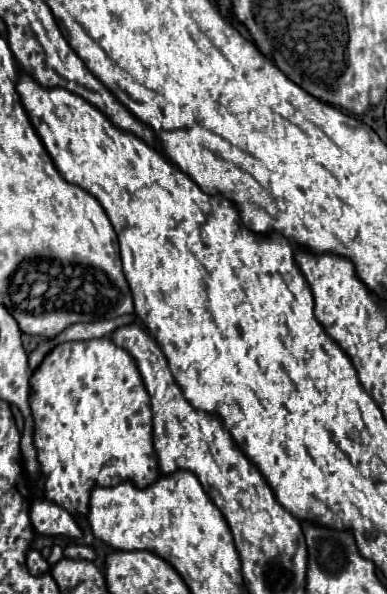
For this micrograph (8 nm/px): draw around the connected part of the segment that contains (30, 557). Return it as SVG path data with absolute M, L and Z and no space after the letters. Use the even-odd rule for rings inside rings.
M28 551L28 555L26 555L26 565L28 565L28 571L32 573L32 575L40 575L40 573L46 573L50 567L48 567L48 563L46 563L46 559L38 553L38 551Z

